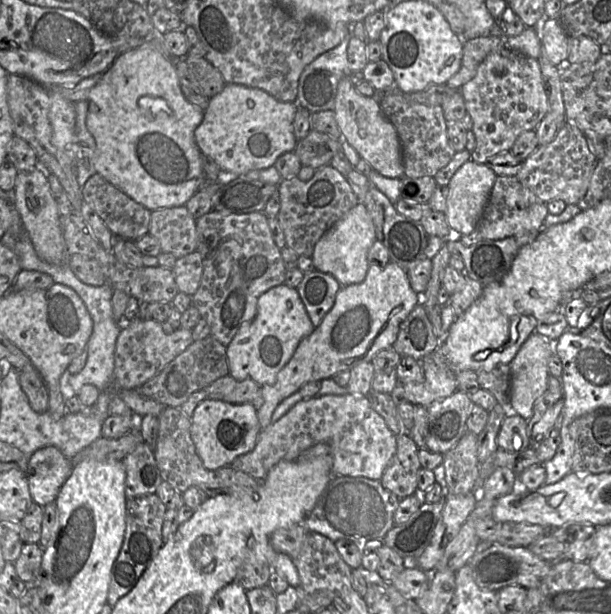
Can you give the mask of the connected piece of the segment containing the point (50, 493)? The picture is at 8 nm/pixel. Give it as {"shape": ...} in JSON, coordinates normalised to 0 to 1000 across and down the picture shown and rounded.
{"shape":[[[90,726],[70,728],[49,741],[43,777],[54,818],[67,826],[88,818],[116,762],[116,748]]]}

